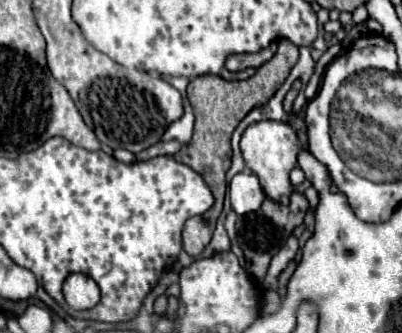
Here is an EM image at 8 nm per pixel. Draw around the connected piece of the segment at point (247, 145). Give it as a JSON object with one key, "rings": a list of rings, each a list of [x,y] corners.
{"rings":[[[258,121],[244,131],[240,149],[244,155],[246,167],[254,175],[258,175],[264,193],[278,203],[288,203],[288,197],[292,193],[292,183],[290,183],[288,175],[298,165],[298,153],[300,153],[298,137],[296,137],[296,131],[292,129],[292,125],[284,123],[284,121]]]}

